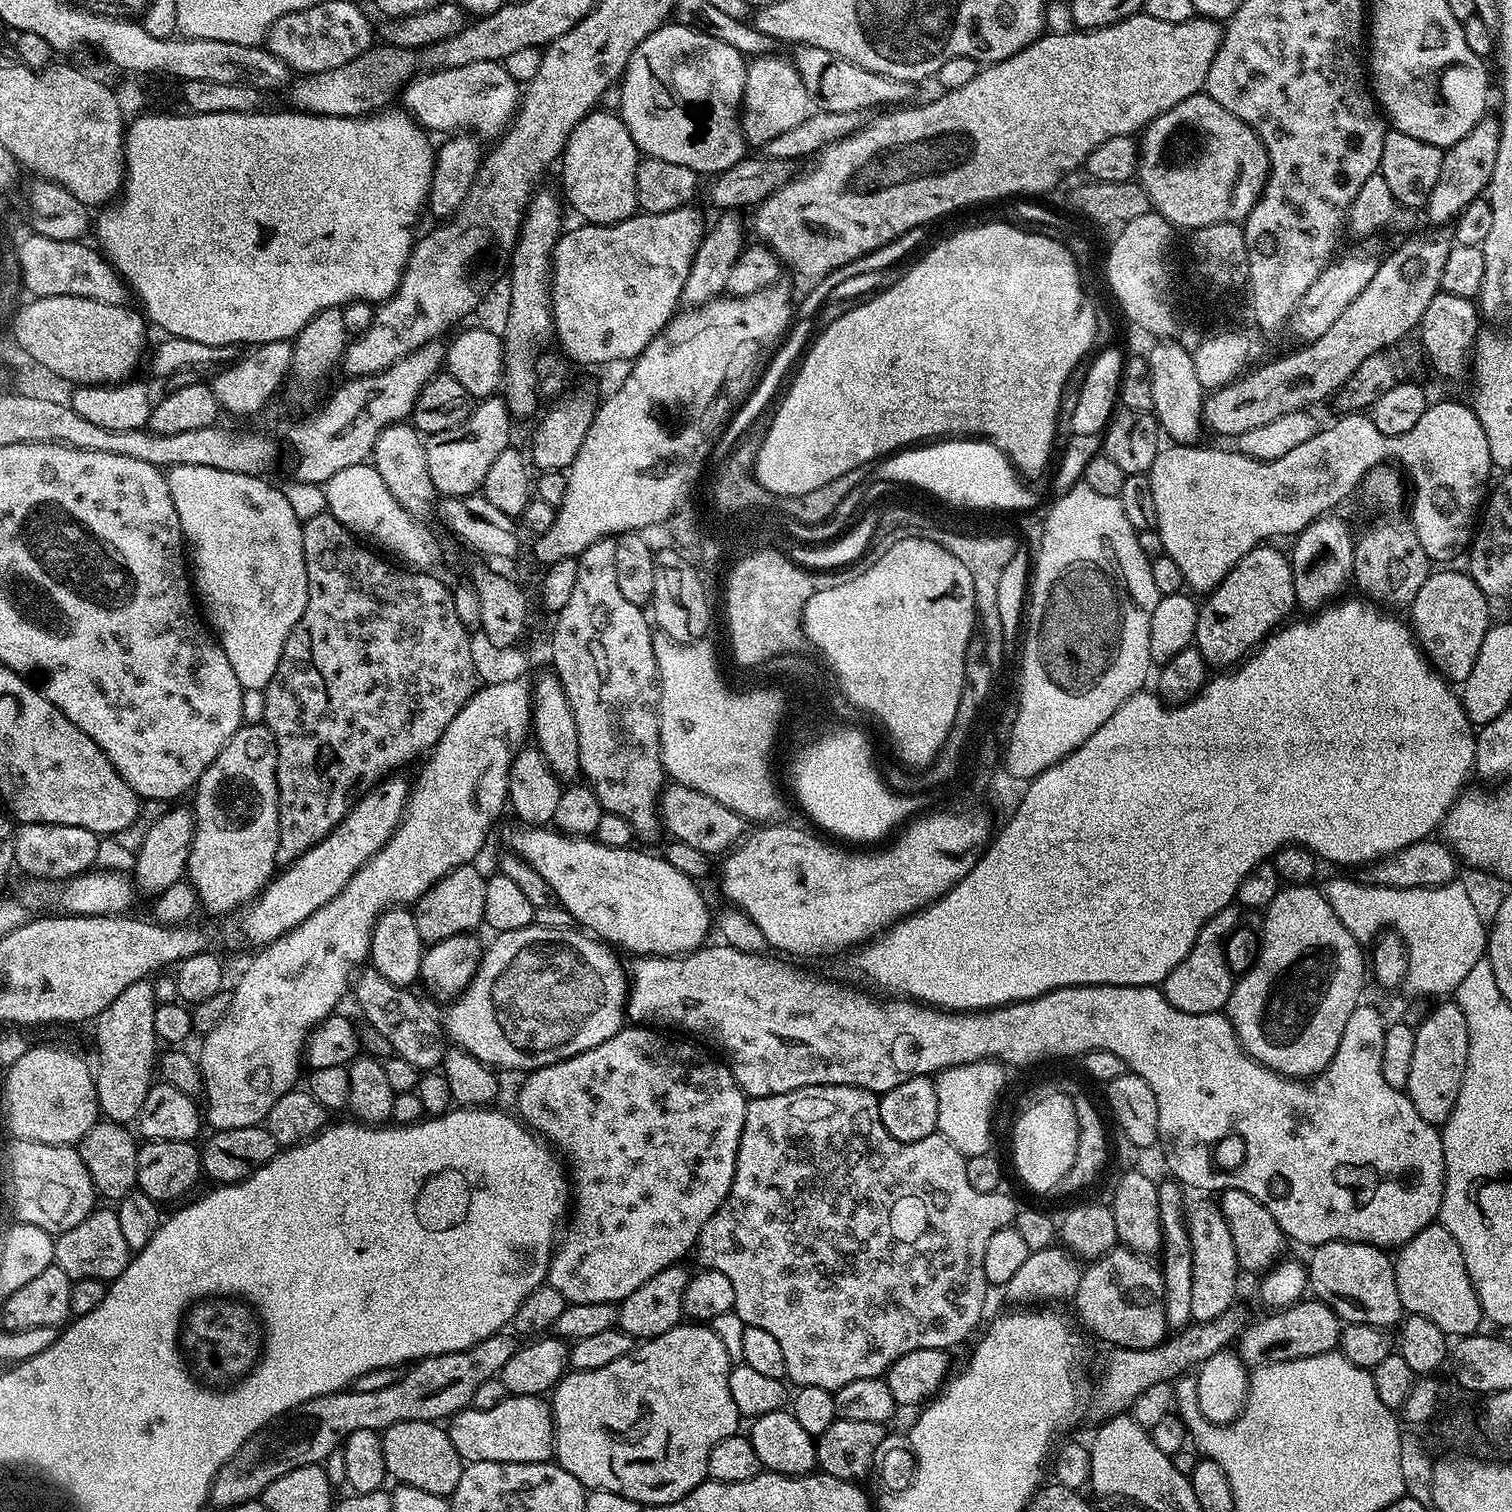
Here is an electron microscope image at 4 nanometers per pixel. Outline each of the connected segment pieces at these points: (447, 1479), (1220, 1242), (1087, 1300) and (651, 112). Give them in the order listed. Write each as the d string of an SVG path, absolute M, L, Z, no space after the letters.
M399 1420L397 1424L383 1429L380 1441L382 1458L386 1458L386 1470L396 1484L418 1486L418 1490L426 1490L426 1494L451 1497L458 1486L458 1478L462 1478L465 1461L461 1460L458 1450L454 1450L454 1442L439 1423L431 1420Z
M1219 1203L1196 1204L1187 1209L1188 1233L1194 1258L1194 1287L1190 1310L1193 1321L1203 1322L1218 1318L1237 1303L1236 1283L1242 1277L1242 1269L1234 1254L1234 1238L1230 1238L1230 1226L1220 1212Z
M1117 1246L1106 1255L1091 1261L1081 1271L1074 1305L1085 1326L1108 1346L1117 1348L1154 1348L1164 1343L1170 1329L1166 1322L1164 1305L1164 1274L1159 1267L1151 1264L1147 1255L1133 1252L1131 1248Z
M665 22L637 46L625 66L618 115L645 157L678 162L698 174L724 172L746 155L742 105L747 73L746 57L734 46Z

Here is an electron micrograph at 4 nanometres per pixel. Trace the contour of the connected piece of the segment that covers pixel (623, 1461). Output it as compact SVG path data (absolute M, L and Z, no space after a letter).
M681 1322L676 1327L666 1330L666 1334L658 1334L653 1340L637 1343L630 1354L622 1358L614 1358L614 1362L602 1366L599 1370L585 1372L572 1370L565 1374L550 1396L552 1425L556 1435L555 1463L565 1468L570 1474L574 1474L574 1478L578 1478L578 1482L584 1485L585 1489L622 1494L641 1506L678 1502L678 1498L690 1494L690 1490L694 1490L709 1479L710 1450L714 1450L714 1446L718 1446L722 1438L737 1435L741 1431L740 1423L742 1423L738 1406L734 1406L734 1397L730 1395L730 1374L734 1367L734 1360L728 1357L728 1348L724 1345L723 1338L712 1328L715 1327L704 1322Z

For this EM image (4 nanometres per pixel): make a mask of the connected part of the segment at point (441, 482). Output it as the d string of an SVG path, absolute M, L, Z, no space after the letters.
M497 394L479 401L458 426L428 436L424 440L426 470L430 470L430 482L434 482L437 493L441 497L479 493L494 458L510 447L512 423L514 417L508 410L508 403L503 395Z

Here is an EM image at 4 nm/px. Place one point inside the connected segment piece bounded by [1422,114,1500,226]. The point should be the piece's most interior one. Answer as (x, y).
(1467, 167)

